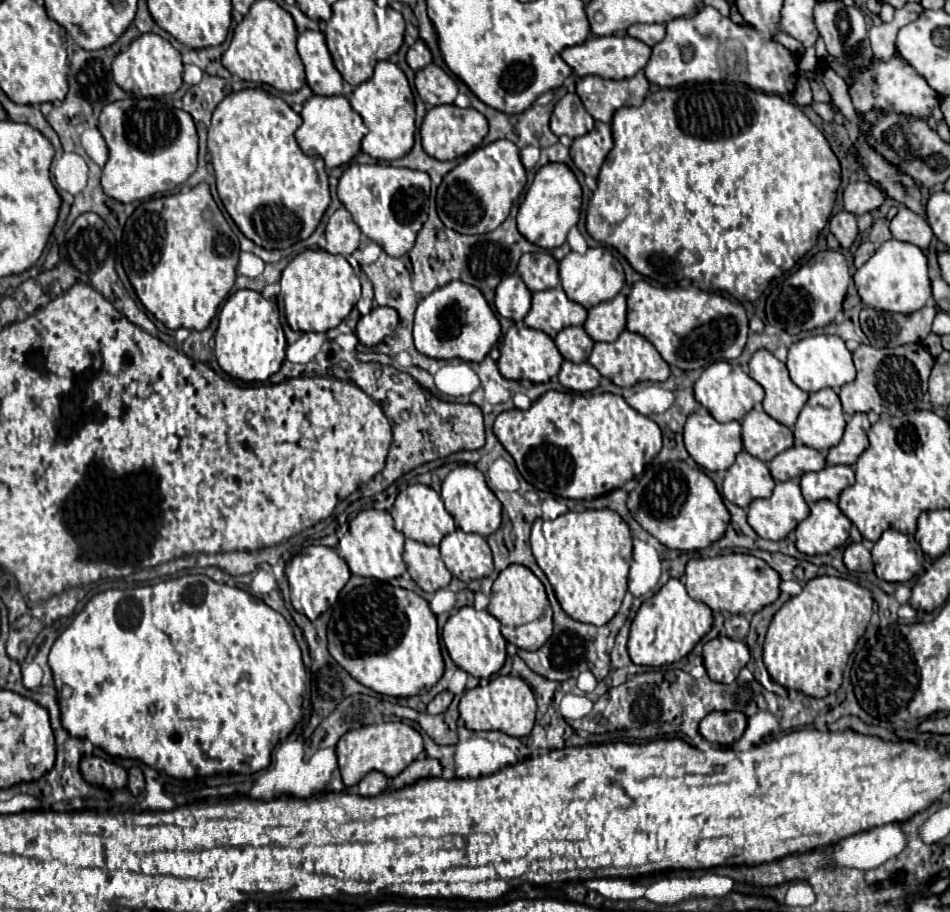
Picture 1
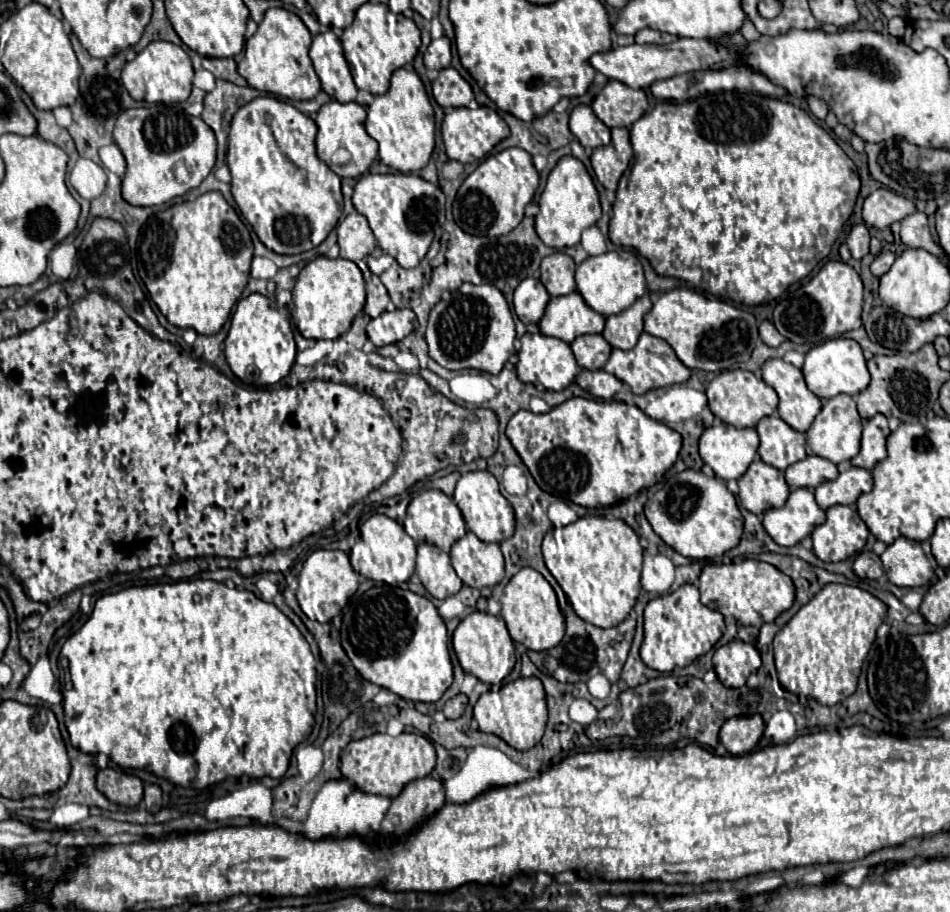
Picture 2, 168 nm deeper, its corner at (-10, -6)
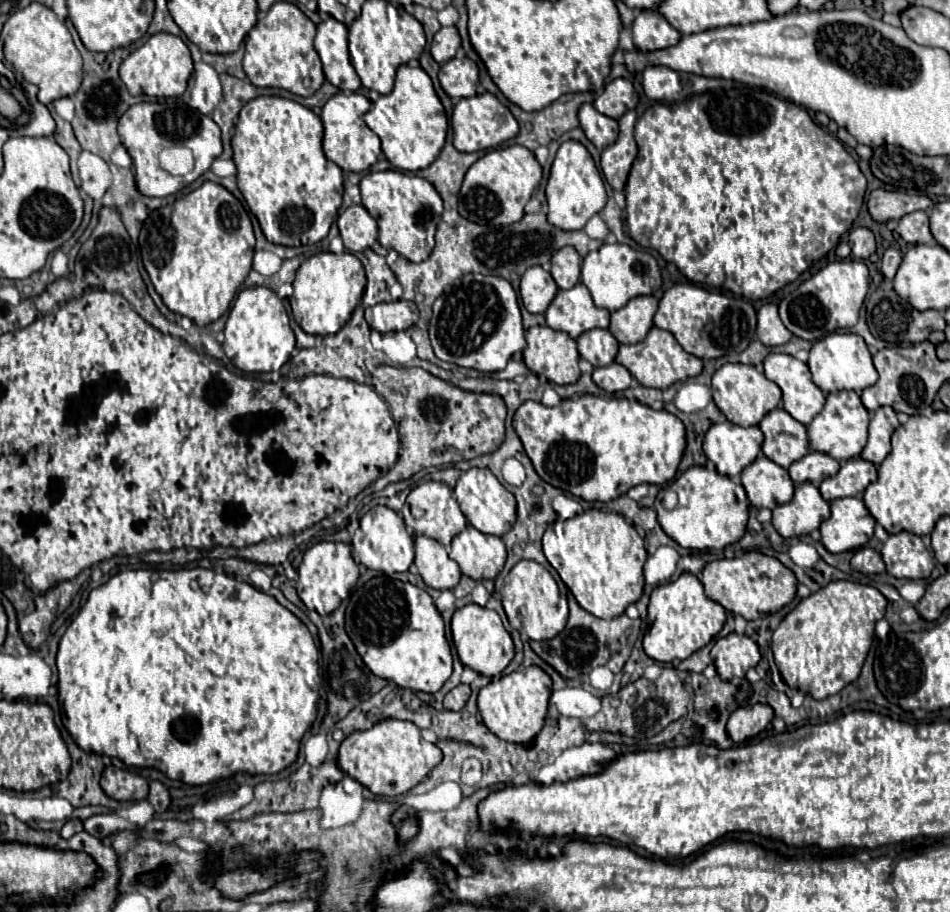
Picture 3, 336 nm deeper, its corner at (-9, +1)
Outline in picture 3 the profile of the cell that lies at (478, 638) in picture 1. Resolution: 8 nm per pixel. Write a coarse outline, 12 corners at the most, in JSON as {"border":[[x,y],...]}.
{"border":[[481,605],[453,613],[461,663],[497,677],[511,663],[513,639]]}

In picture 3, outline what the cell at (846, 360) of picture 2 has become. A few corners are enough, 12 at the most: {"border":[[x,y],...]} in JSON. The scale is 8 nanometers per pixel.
{"border":[[855,333],[819,339],[807,361],[823,393],[877,383]]}

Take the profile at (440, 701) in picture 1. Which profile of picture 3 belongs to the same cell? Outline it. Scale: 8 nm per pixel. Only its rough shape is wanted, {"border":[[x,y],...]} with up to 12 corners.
{"border":[[457,685],[445,695],[443,707],[461,711],[469,695],[469,685]]}

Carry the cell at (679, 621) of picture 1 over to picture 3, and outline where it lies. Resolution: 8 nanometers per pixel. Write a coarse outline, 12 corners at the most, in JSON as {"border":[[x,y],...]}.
{"border":[[693,573],[653,589],[643,649],[687,659],[721,631],[725,609]]}

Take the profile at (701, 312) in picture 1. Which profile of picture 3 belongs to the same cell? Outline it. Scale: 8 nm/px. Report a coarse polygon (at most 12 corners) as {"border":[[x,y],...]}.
{"border":[[692,282],[665,291],[655,327],[701,359],[741,353],[757,313]]}

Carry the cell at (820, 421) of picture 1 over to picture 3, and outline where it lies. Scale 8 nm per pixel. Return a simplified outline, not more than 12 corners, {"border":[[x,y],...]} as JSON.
{"border":[[855,391],[829,393],[807,427],[809,447],[861,455],[869,413]]}

